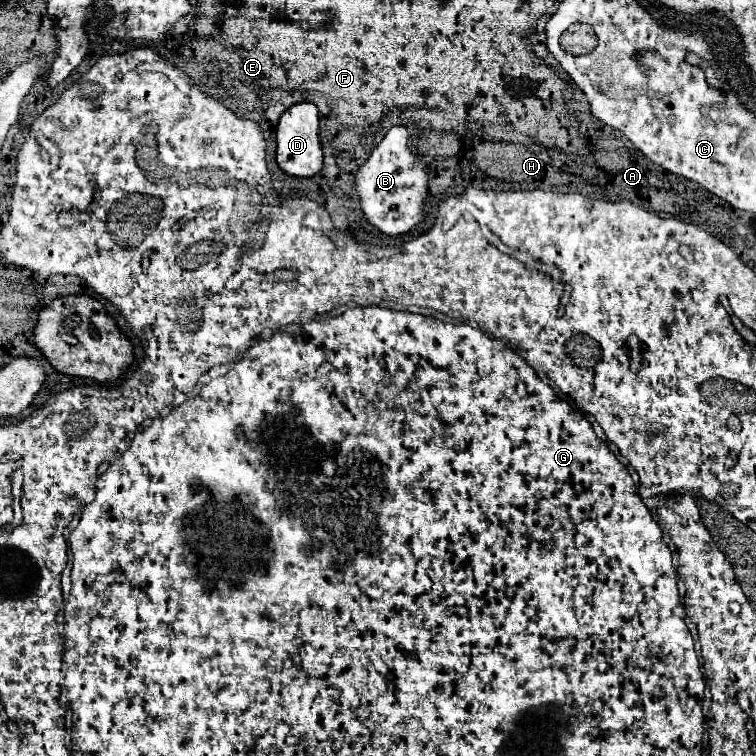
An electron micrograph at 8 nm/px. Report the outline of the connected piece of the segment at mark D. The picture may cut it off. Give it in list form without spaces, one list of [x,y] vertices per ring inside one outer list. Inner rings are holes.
[[[297,103],[287,109],[277,125],[277,165],[283,173],[293,177],[313,177],[321,171],[323,151],[319,145],[319,115],[313,103]]]

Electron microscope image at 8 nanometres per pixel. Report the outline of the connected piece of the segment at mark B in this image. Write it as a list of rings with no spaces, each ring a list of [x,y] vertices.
[[[403,125],[389,129],[389,133],[383,137],[383,141],[371,151],[369,159],[355,173],[355,193],[359,195],[361,211],[367,217],[367,221],[385,235],[399,235],[399,233],[413,229],[421,221],[421,209],[423,209],[423,201],[427,197],[427,181],[429,181],[427,167],[421,161],[421,157],[417,157],[409,151],[407,139],[409,139],[409,133]]]

